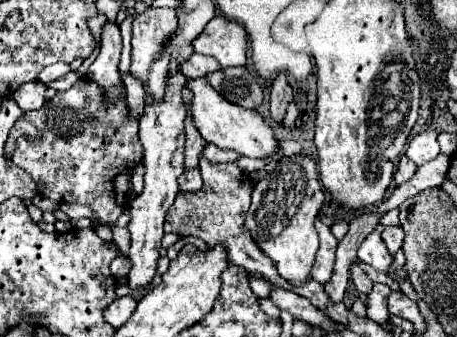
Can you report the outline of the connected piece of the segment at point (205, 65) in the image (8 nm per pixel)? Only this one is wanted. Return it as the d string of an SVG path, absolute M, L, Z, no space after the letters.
M192 54L190 62L186 62L186 66L182 66L182 74L186 78L202 78L210 72L216 72L216 70L222 70L222 66L218 64L218 60L214 58L208 58L208 56L200 56L200 54Z

